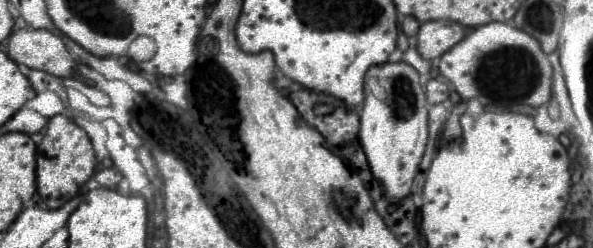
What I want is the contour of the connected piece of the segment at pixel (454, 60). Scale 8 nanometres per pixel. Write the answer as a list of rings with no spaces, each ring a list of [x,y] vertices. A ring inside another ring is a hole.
[[[490,22],[470,30],[462,42],[440,58],[440,74],[456,86],[462,100],[478,98],[484,106],[528,104],[532,96],[538,96],[540,106],[550,98],[552,66],[548,56],[542,52],[538,40],[506,22]]]

